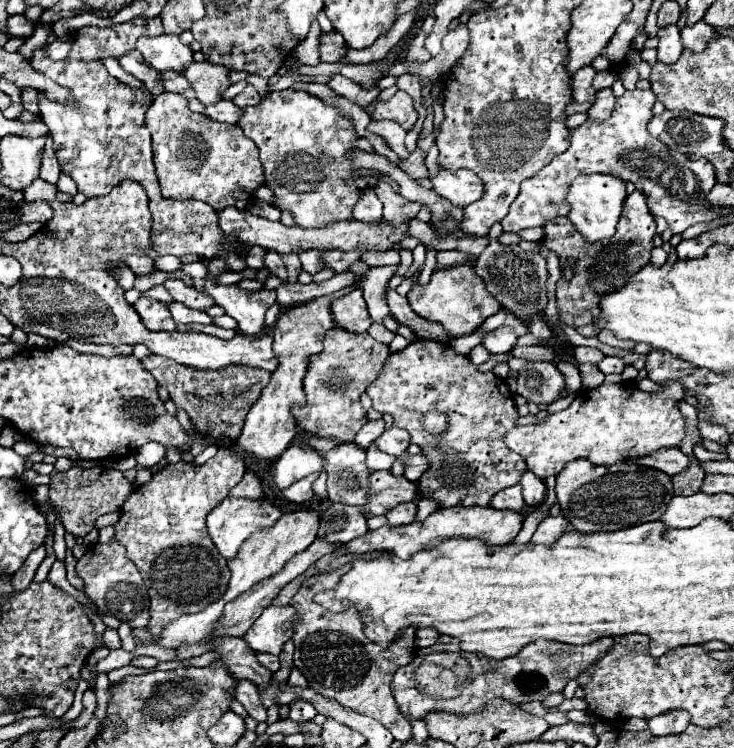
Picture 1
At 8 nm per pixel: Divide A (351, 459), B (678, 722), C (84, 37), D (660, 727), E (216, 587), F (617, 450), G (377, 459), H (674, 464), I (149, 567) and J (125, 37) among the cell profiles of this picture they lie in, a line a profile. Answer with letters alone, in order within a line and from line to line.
A
B D
C J
E I
F
G
H

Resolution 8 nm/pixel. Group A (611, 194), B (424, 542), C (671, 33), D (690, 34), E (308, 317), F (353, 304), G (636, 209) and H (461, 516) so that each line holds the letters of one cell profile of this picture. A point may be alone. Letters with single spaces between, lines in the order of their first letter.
A
B H
C
D
E
F
G

